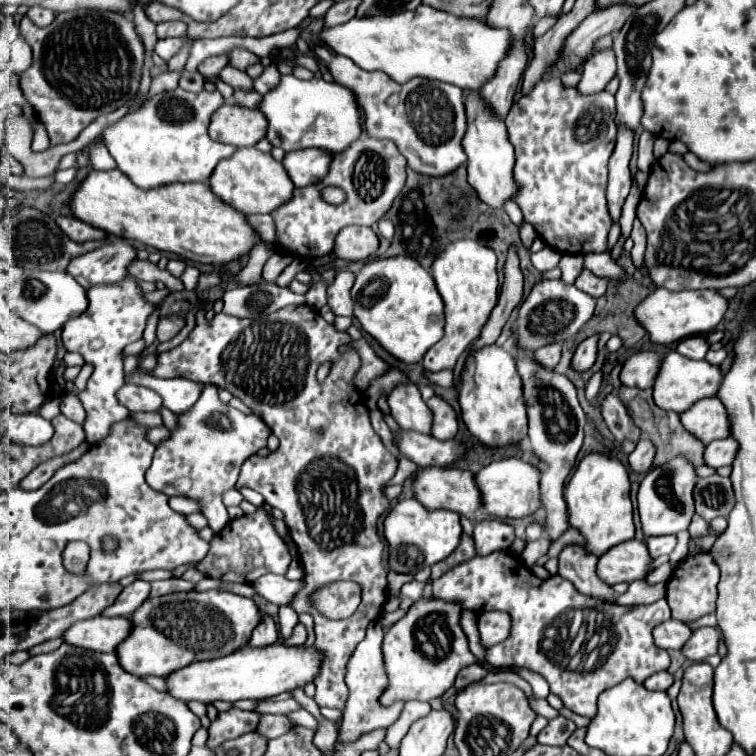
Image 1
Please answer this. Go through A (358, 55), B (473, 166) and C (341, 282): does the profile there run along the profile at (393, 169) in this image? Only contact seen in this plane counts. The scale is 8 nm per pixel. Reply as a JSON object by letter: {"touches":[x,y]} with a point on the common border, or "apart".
{"A":"apart","B":"apart","C":"apart"}

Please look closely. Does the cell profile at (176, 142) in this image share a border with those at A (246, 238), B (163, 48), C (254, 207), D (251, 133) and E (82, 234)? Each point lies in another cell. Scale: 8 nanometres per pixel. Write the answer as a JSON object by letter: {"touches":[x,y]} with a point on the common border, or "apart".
{"A":{"touches":[160,186]},"B":"apart","C":{"touches":[218,163]},"D":{"touches":[219,141]},"E":"apart"}

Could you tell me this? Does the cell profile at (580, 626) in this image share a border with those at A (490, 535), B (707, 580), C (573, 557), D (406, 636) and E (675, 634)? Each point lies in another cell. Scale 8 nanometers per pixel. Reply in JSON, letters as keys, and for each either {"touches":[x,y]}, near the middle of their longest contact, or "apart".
{"A":{"touches":[492,551]},"B":{"touches":[668,607]},"C":{"touches":[583,593]},"D":{"touches":[448,601]},"E":{"touches":[653,637]}}

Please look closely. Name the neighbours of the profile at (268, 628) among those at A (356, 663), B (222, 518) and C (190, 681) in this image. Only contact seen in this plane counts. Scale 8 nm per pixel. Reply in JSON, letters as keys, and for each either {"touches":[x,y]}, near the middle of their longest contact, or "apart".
{"A":"apart","B":"apart","C":{"touches":[262,646]}}

